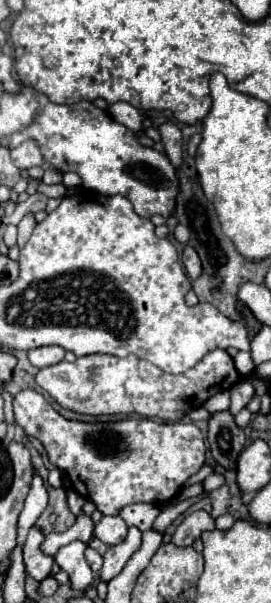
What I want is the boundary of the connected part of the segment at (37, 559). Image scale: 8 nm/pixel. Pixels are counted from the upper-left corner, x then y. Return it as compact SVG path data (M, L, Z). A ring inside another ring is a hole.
M32 526L28 532L28 538L26 538L26 544L24 544L24 564L26 564L26 572L36 582L48 578L52 564L54 564L54 558L46 556L40 550L42 542L44 542L44 532L38 526Z

